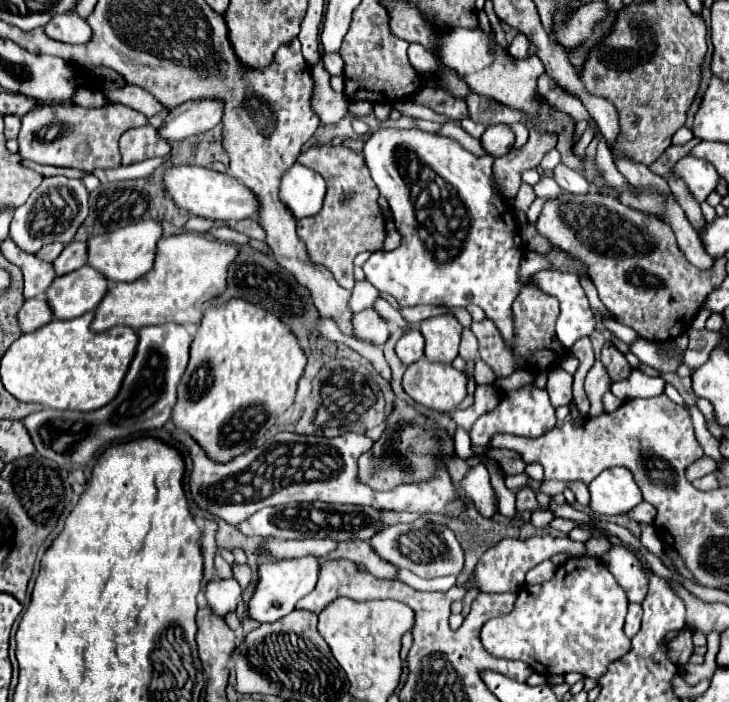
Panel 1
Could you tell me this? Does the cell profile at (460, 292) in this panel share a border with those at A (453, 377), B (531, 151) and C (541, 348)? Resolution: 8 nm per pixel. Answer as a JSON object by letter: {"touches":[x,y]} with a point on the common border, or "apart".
{"A":"apart","B":{"touches":[492,166]},"C":{"touches":[512,316]}}

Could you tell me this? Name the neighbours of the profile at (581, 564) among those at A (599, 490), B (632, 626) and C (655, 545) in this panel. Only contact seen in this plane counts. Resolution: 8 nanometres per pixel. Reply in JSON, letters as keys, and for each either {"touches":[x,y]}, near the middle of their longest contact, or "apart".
{"A":"apart","B":{"touches":[624,622]},"C":"apart"}

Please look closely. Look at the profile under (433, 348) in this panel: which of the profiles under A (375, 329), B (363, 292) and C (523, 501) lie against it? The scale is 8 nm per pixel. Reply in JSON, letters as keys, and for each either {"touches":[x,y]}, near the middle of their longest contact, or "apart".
{"A":"apart","B":"apart","C":"apart"}

